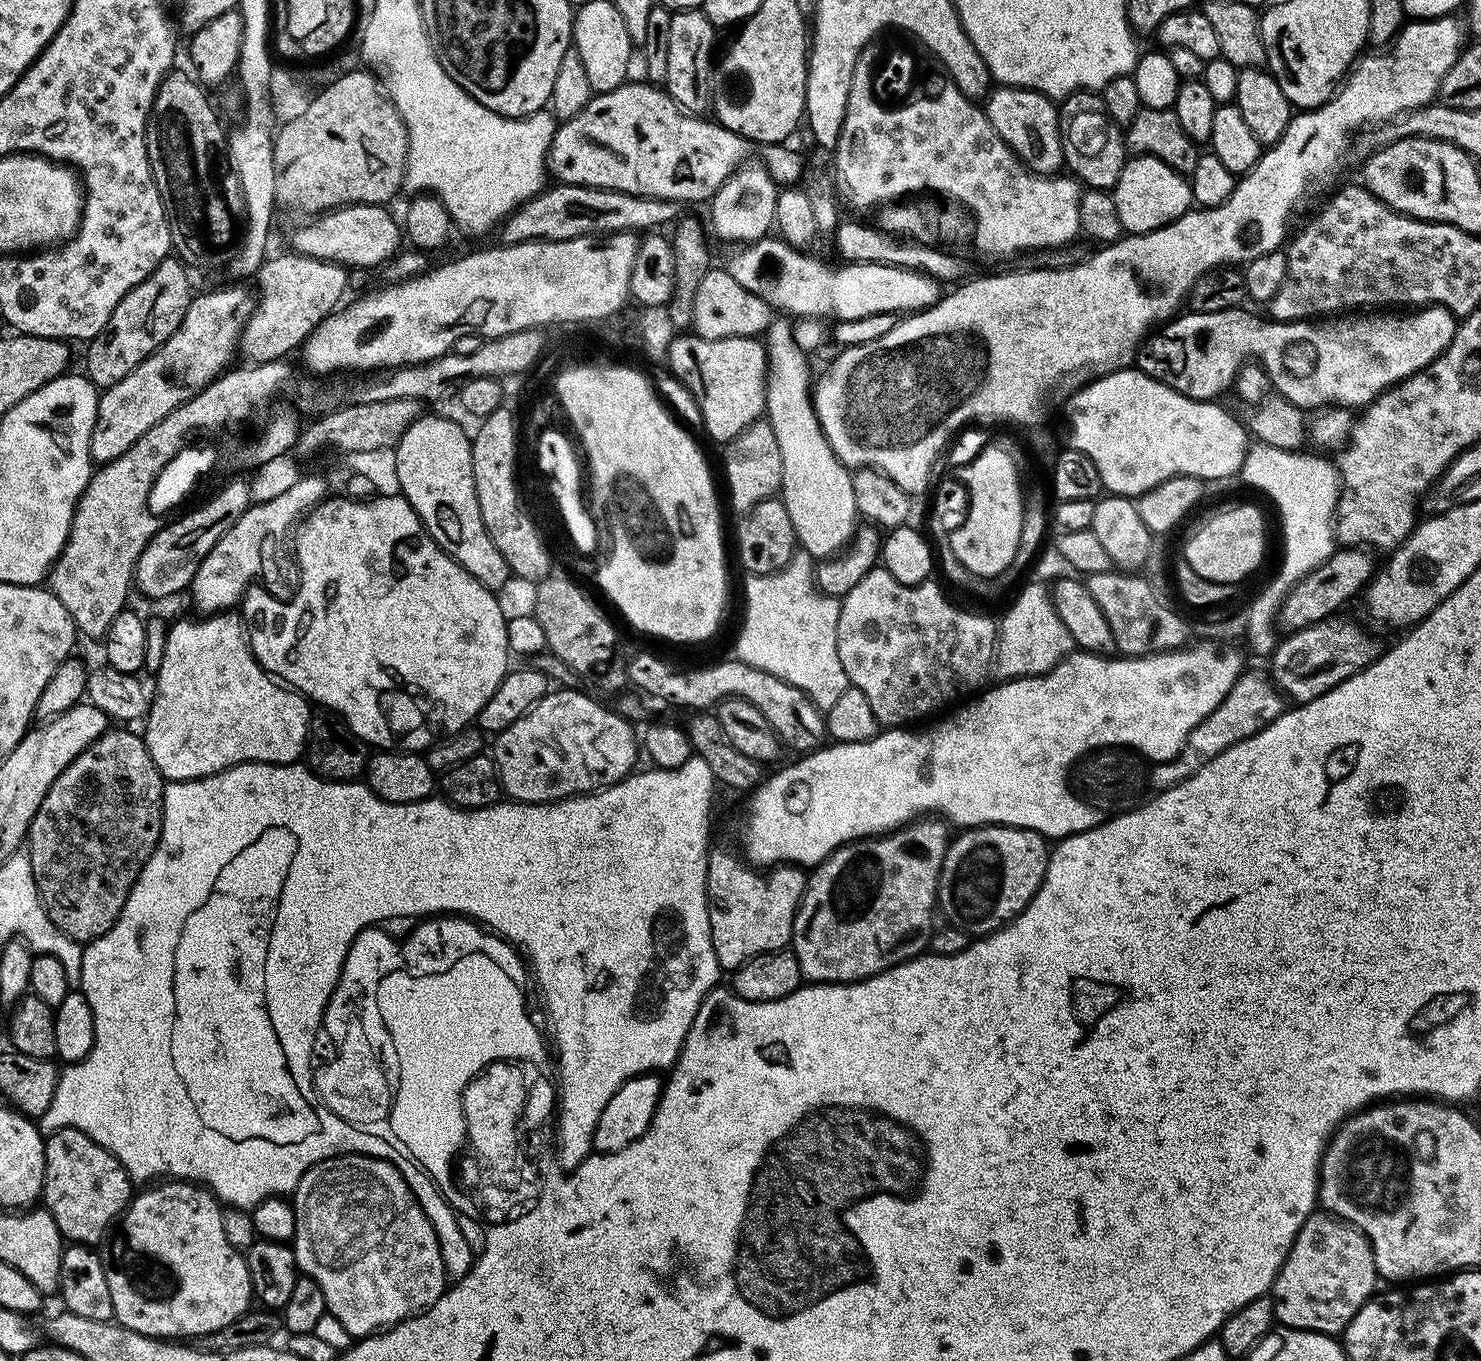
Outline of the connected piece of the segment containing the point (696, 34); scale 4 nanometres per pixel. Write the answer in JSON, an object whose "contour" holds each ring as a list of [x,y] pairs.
{"contour":[[[691,8],[685,12],[674,12],[670,18],[670,46],[667,47],[667,75],[663,87],[674,103],[680,105],[684,112],[700,114],[709,107],[709,89],[700,88],[704,79],[709,79],[710,69],[714,64],[712,51],[716,48],[716,25],[706,18],[700,8]]]}

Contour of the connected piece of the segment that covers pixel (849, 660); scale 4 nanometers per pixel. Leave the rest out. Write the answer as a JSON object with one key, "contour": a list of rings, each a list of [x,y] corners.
{"contour":[[[875,566],[840,600],[838,662],[846,670],[849,685],[866,694],[866,702],[870,702],[870,710],[874,710],[876,721],[882,726],[911,725],[911,720],[920,720],[946,707],[951,700],[963,701],[989,683],[988,671],[991,673],[994,668],[997,621],[955,608],[944,597],[943,590],[932,583],[903,584],[884,567]]]}

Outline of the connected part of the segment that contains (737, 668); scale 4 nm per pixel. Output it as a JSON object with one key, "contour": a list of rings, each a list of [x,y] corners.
{"contour":[[[640,652],[636,660],[626,664],[626,676],[641,688],[641,693],[649,692],[650,695],[657,696],[668,704],[677,704],[680,708],[708,710],[729,698],[750,702],[763,714],[781,741],[787,747],[789,744],[790,747],[797,748],[797,753],[807,754],[825,743],[825,717],[806,693],[766,670],[750,666],[745,660],[731,659],[724,660],[721,664],[712,664],[709,668],[696,668],[693,672],[675,672],[658,657],[651,656],[648,652]]]}

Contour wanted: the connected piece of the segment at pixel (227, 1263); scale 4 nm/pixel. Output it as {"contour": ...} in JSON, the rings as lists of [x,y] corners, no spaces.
{"contour":[[[173,1179],[145,1188],[145,1192],[133,1195],[123,1213],[120,1253],[104,1260],[115,1319],[138,1334],[157,1338],[199,1338],[236,1324],[254,1297],[244,1253],[234,1250],[222,1231],[221,1201],[195,1182]]]}

